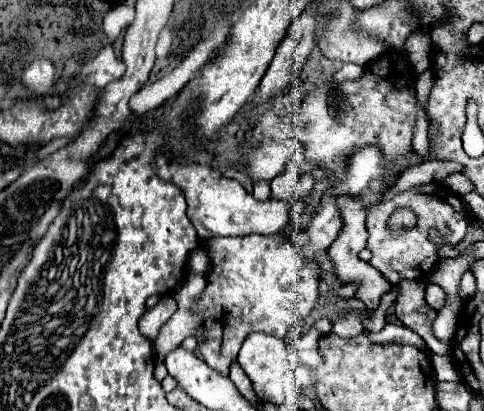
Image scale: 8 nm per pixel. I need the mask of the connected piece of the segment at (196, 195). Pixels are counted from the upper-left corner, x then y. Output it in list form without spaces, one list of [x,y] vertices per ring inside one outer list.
[[[166,156],[156,158],[156,172],[160,178],[174,182],[182,188],[188,202],[188,216],[198,230],[202,240],[214,236],[246,236],[246,234],[262,234],[272,236],[284,230],[290,220],[290,204],[286,200],[254,200],[236,180],[222,178],[210,166],[204,164],[172,164]]]

